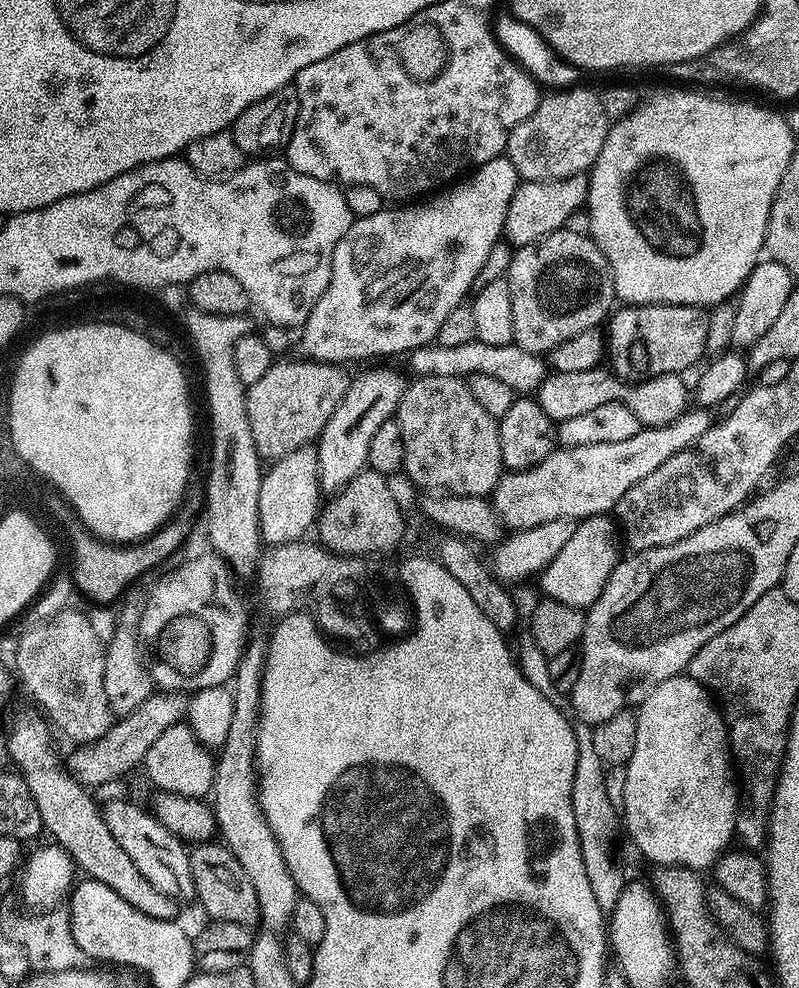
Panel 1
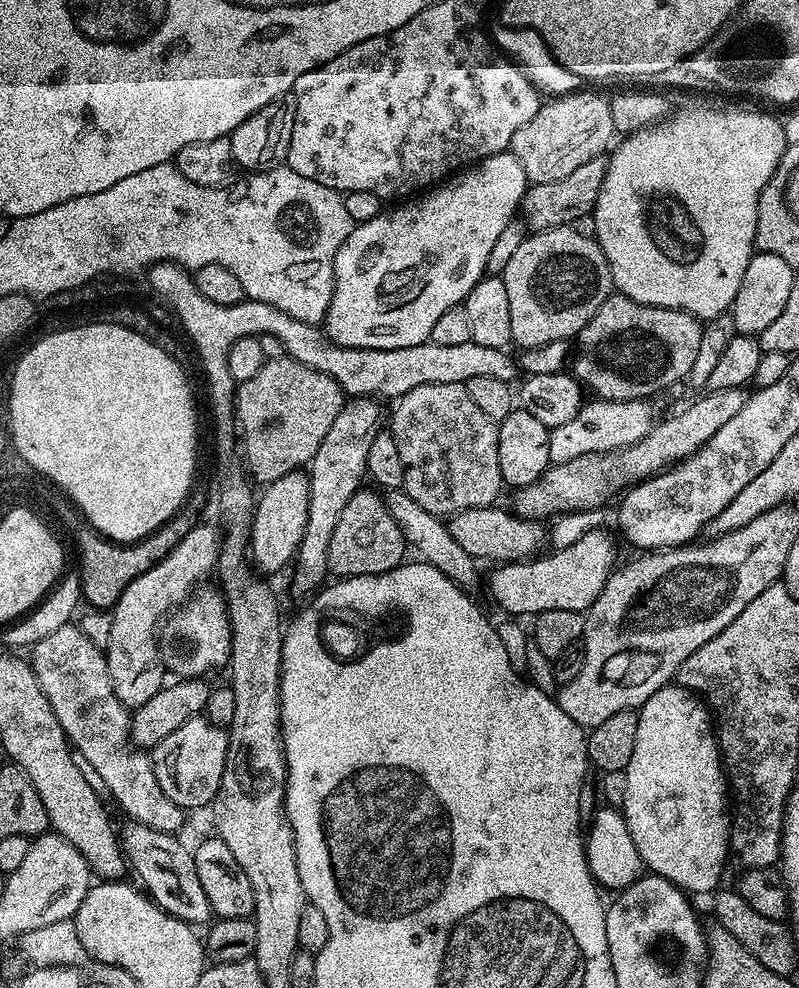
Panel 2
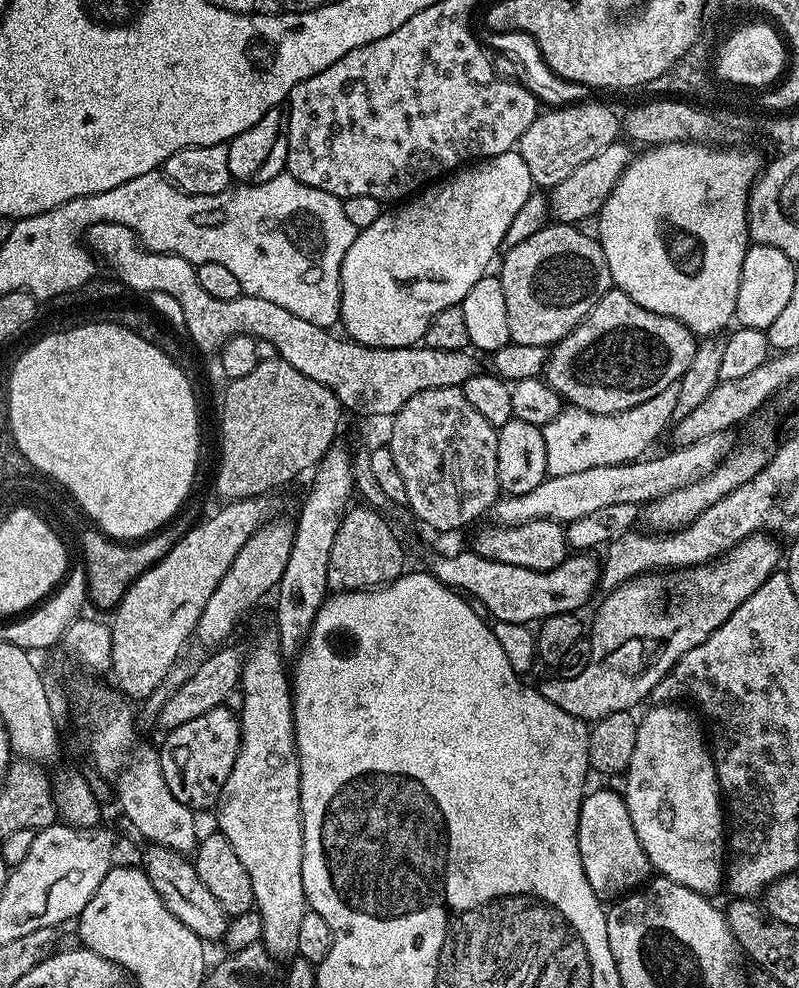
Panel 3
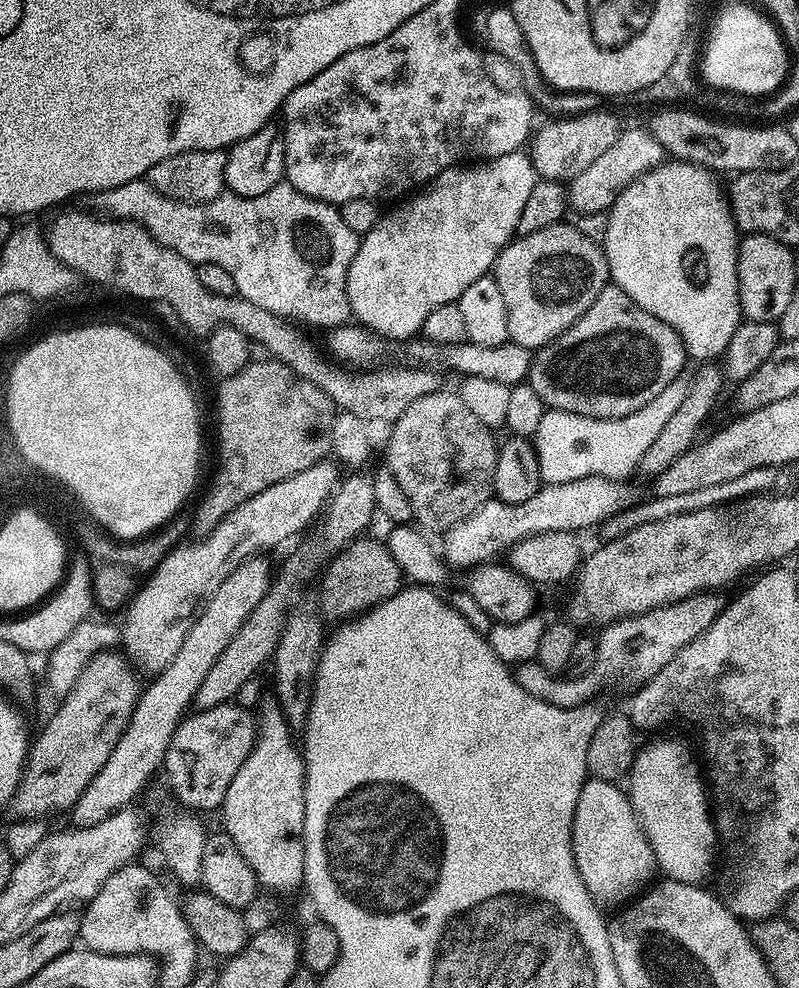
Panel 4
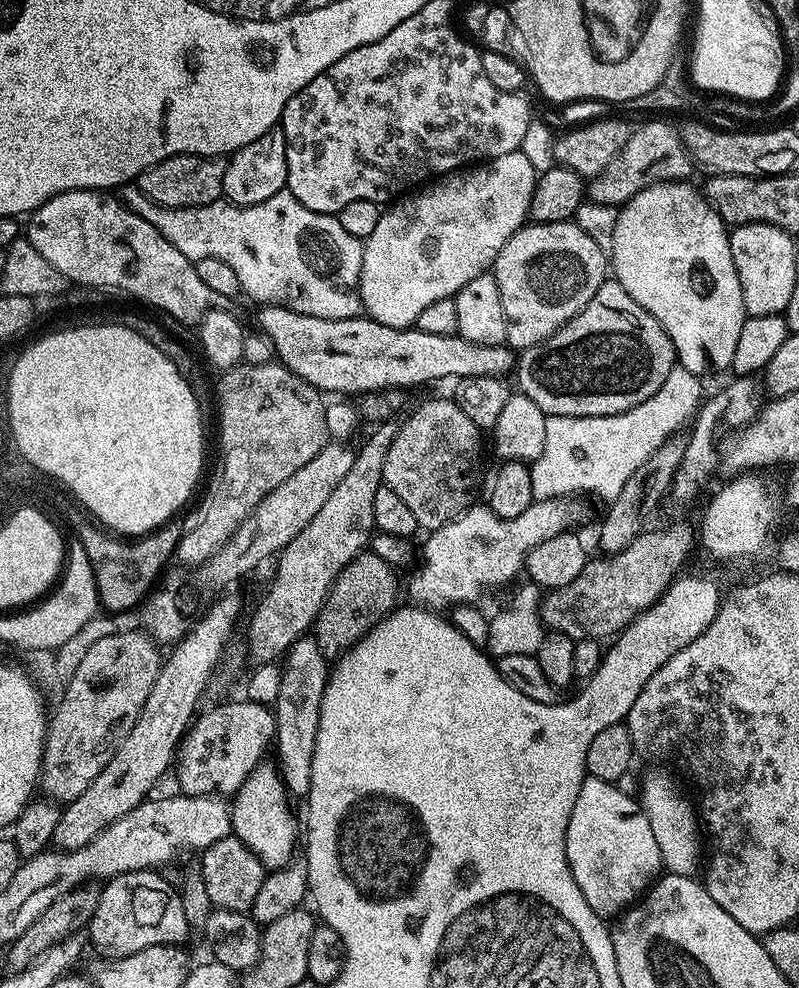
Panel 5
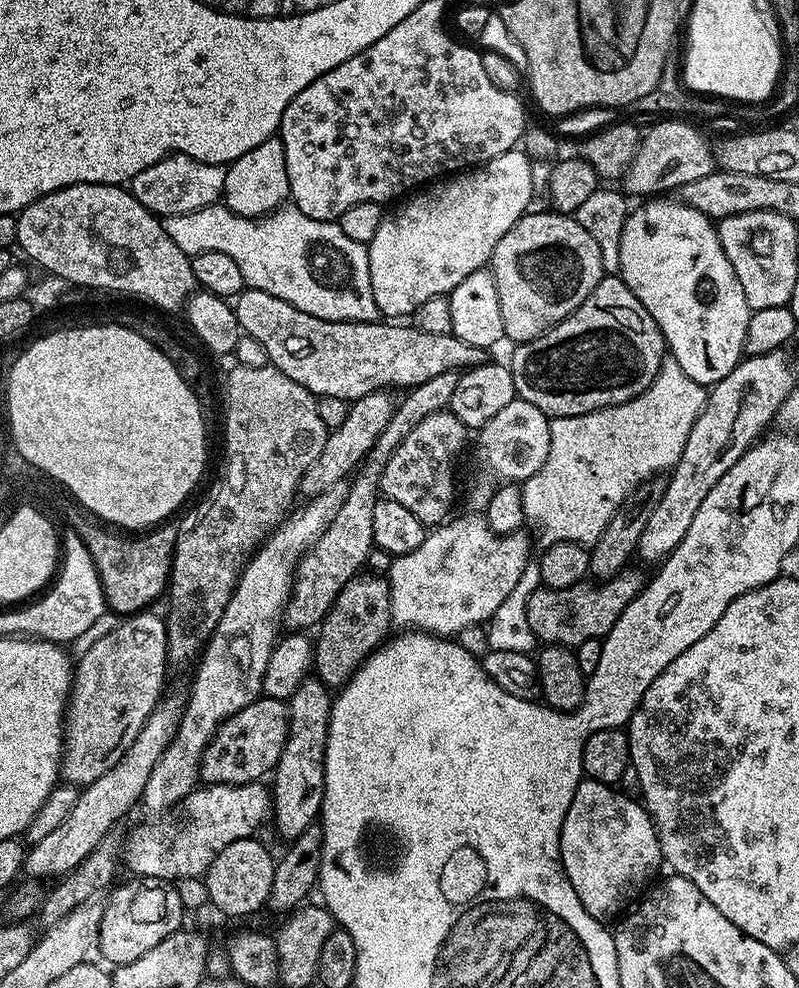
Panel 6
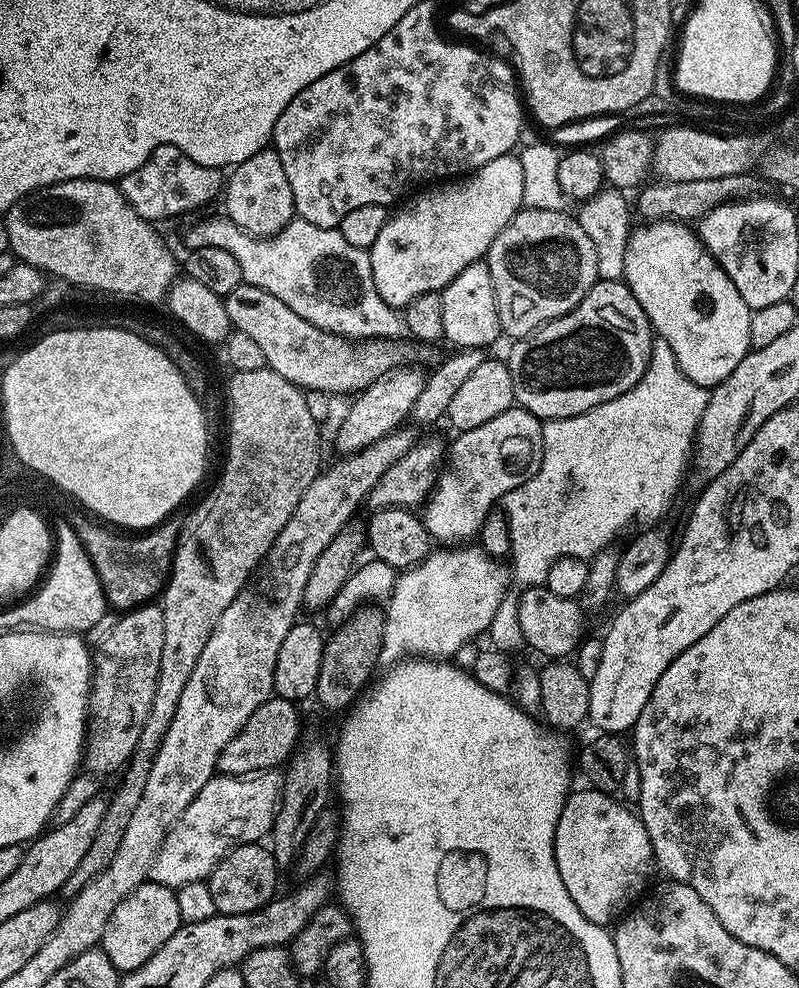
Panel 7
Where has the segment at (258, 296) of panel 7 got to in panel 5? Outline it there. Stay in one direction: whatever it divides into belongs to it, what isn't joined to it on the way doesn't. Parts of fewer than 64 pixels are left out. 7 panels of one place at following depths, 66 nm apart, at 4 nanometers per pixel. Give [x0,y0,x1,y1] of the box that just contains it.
[256,304,518,394]

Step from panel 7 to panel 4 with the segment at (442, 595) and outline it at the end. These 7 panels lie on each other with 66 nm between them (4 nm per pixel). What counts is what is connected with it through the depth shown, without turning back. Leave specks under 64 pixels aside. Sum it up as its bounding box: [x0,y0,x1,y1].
[442,476,632,570]

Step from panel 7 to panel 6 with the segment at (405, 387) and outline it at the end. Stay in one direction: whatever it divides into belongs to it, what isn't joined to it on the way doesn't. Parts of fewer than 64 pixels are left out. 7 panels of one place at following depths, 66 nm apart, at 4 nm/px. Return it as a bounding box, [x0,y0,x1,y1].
[299,391,394,498]

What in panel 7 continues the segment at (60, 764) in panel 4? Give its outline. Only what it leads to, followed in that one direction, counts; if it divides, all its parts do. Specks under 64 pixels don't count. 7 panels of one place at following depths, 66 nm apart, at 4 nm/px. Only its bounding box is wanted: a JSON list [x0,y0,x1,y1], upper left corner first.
[83,602,166,778]

